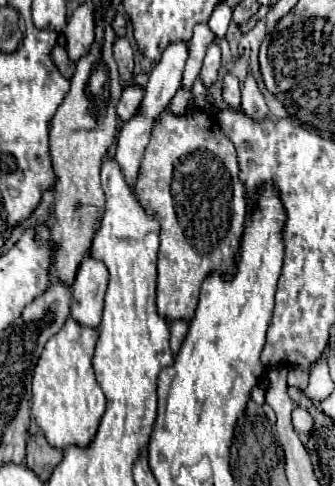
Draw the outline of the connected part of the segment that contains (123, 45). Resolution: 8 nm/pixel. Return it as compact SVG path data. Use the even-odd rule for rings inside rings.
M116 38L116 48L114 48L114 58L118 62L118 70L120 70L120 78L128 84L128 86L136 86L134 84L134 54L132 54L132 46L126 38Z

